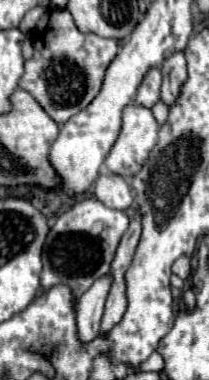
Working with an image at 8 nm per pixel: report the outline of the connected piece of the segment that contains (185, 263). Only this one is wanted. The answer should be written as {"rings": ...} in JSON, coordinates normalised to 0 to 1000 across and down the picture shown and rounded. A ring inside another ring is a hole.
{"rings":[[[856,676],[837,692],[828,692],[828,718],[856,724],[876,739],[914,724],[914,692],[904,692],[904,676]]]}

